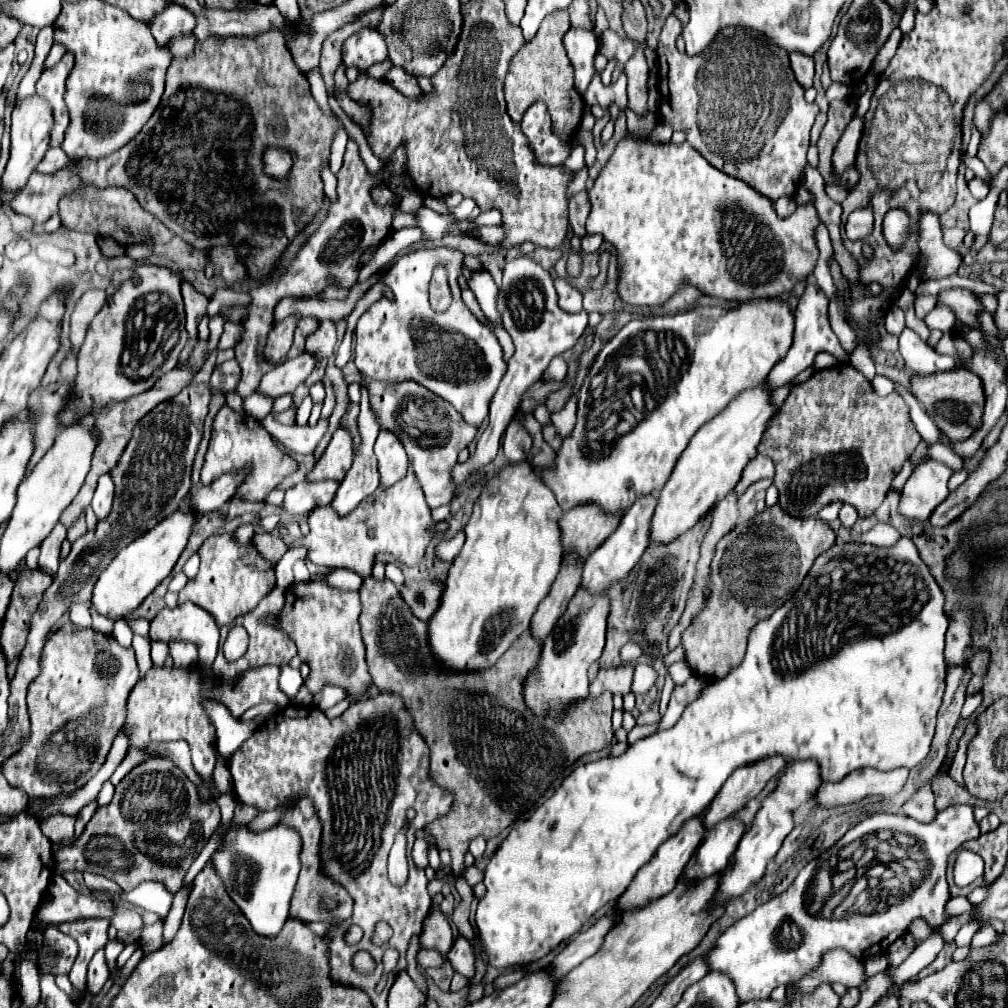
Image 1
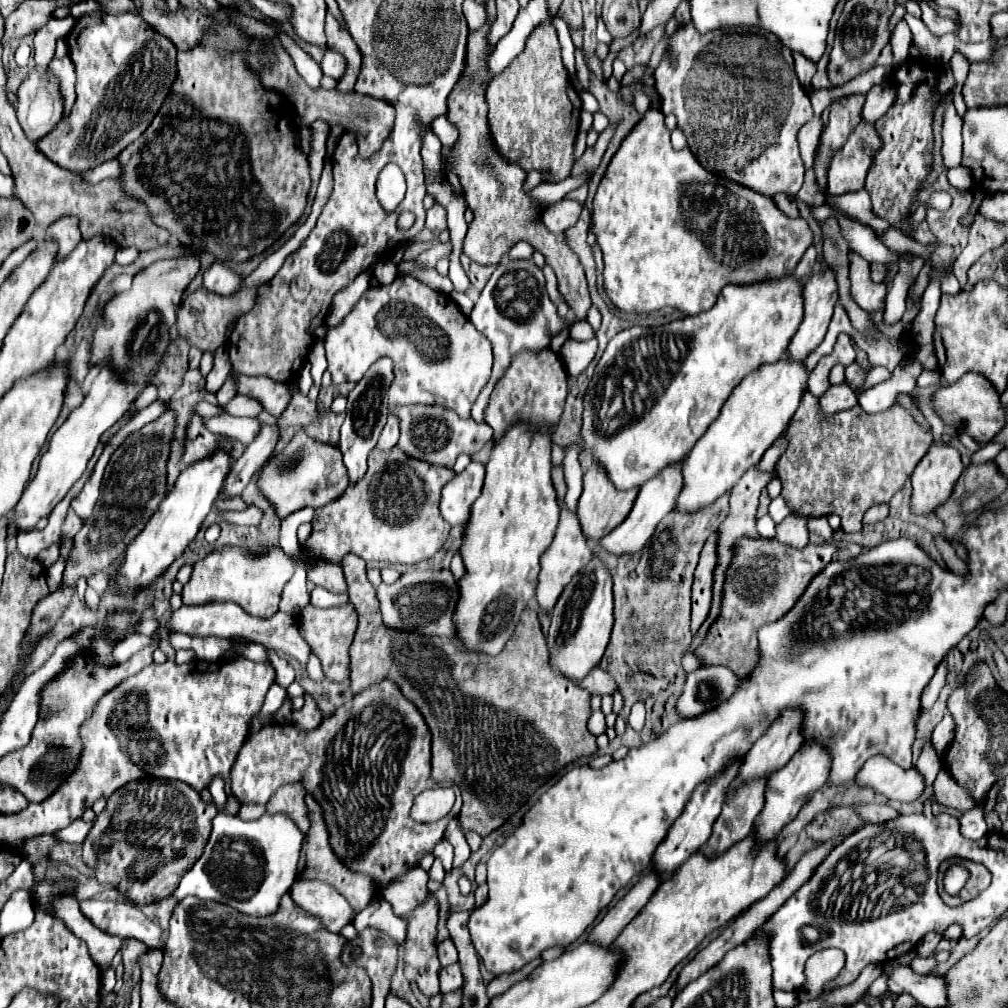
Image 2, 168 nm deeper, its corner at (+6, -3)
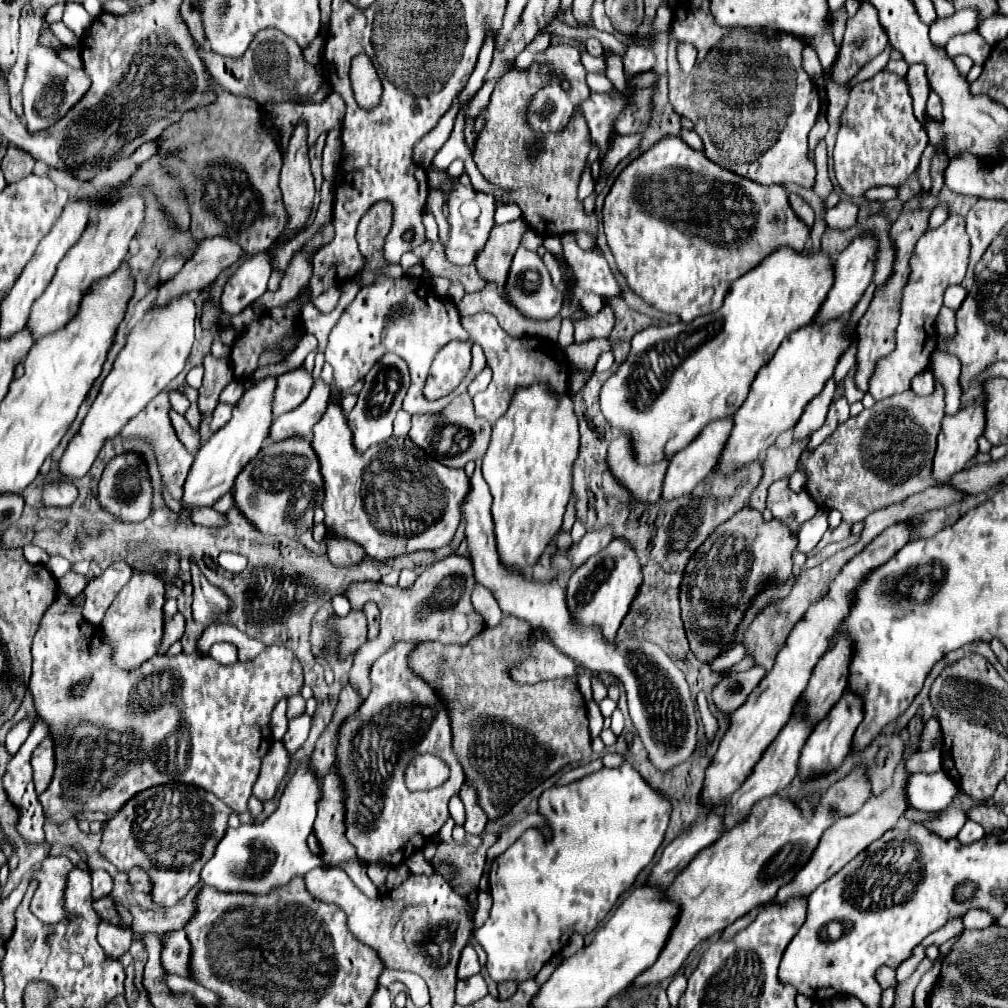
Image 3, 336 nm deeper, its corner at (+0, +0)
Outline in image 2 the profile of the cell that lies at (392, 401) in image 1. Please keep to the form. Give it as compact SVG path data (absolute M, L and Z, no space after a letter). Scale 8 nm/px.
M409 405L409 407L389 407L389 411L401 419L401 437L397 445L407 455L423 459L427 463L441 463L445 467L453 467L457 455L461 453L475 455L493 437L493 431L491 427L487 427L487 423L475 423L471 417L461 419L459 415L455 415L455 411L443 407Z

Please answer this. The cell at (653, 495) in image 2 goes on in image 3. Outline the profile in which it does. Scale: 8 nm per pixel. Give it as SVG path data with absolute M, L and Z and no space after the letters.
M731 416L725 420L715 420L713 424L709 424L709 428L701 432L701 436L697 436L697 440L693 440L693 444L689 444L689 448L683 448L669 460L661 492L663 500L675 500L693 492L693 488L713 470L713 464L717 462L717 452L721 452L721 444L725 444L725 436L729 436L731 426Z

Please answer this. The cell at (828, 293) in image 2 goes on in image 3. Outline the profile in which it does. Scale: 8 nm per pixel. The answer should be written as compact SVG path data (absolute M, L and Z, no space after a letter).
M865 234L855 238L833 262L833 286L825 298L825 302L821 304L813 324L821 326L821 324L829 324L833 320L837 320L839 316L847 314L853 310L853 306L857 304L857 300L861 298L861 294L865 292L865 288L869 286L869 282L873 280L873 264L875 264L875 250L877 250L877 242L873 236Z

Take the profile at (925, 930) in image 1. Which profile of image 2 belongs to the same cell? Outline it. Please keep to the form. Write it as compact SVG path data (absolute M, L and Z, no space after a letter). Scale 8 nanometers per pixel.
M915 955L911 962L911 968L913 971L920 975L926 975L937 965L933 956L928 958L922 958L919 955Z

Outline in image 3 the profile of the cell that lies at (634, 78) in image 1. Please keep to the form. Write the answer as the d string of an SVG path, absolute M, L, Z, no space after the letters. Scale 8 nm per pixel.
M663 136L659 142L655 142L647 152L643 152L639 158L635 158L615 180L615 184L611 186L607 198L605 198L605 204L603 204L603 226L605 226L605 234L607 234L607 244L615 256L615 262L617 262L617 270L625 276L627 280L627 286L631 292L635 292L641 300L645 300L647 304L655 306L657 310L661 312L667 312L667 314L677 314L683 322L689 322L697 316L705 316L705 314L711 314L715 312L717 308L721 308L723 304L723 298L725 298L725 292L727 288L731 286L733 280L737 280L739 276L747 274L749 270L753 270L755 266L759 266L769 254L773 254L773 250L777 248L783 248L783 246L789 246L797 252L803 252L805 250L805 244L809 240L809 228L795 216L795 212L791 210L789 206L789 200L787 200L787 190L785 188L777 188L777 186L761 186L757 182L751 182L739 174L733 174L717 164L713 164L711 160L705 158L703 150L693 150L689 148L681 138L677 136Z

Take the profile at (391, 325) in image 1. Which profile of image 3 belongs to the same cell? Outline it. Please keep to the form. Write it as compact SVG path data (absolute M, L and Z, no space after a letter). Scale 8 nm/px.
M379 276L371 286L363 286L355 300L343 310L341 318L337 320L335 328L329 334L329 344L325 350L325 360L333 366L335 386L345 392L357 380L365 378L367 370L377 360L377 354L395 352L399 354L411 372L411 386L403 400L403 410L409 414L417 412L439 412L445 408L455 396L467 392L469 382L487 366L485 352L479 344L473 344L473 362L471 370L465 380L445 398L427 400L423 396L423 388L429 376L429 368L433 364L435 354L449 344L451 340L467 340L469 334L461 324L459 310L455 302L449 298L439 298L431 288L429 282L423 278L401 276L401 278L383 278Z

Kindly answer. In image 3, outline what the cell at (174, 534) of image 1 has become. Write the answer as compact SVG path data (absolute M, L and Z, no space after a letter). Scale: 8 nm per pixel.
M265 378L257 382L237 402L237 408L233 408L233 418L219 432L213 432L211 438L199 448L183 488L183 502L187 506L191 508L213 506L221 496L233 490L235 478L239 476L239 472L261 450L263 442L269 436L269 426L273 422L273 416L271 416L273 388L275 388L275 378Z

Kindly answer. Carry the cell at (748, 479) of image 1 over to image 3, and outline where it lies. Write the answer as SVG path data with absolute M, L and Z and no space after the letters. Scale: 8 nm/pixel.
M829 378L829 382L825 384L825 388L807 404L801 420L797 422L797 426L793 428L793 440L805 440L807 436L811 436L817 428L821 428L821 424L825 422L829 404L833 402L833 394L837 390L835 378Z

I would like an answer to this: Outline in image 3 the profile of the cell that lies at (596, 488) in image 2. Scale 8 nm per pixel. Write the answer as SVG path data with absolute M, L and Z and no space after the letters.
M619 436L609 446L607 466L617 482L645 506L659 500L667 460L653 464L651 468L639 468L639 464L633 464L633 454L629 454L629 440L625 440L625 436Z

